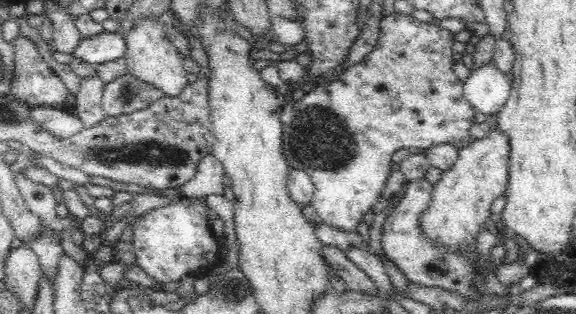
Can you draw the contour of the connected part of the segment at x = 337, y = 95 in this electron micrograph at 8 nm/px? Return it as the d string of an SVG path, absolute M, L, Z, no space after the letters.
M395 16L392 18L382 18L380 21L380 32L377 45L369 52L361 63L356 63L352 67L346 69L337 78L325 82L323 84L312 87L307 94L298 101L287 101L287 104L279 114L281 121L281 152L290 169L305 171L313 181L314 195L312 196L311 205L321 218L322 222L331 227L344 230L345 233L355 232L361 216L375 204L375 200L379 200L381 190L389 174L391 174L391 156L401 150L401 148L409 149L421 148L424 151L438 144L452 144L459 150L466 147L473 139L469 135L469 130L473 126L473 117L475 111L471 109L471 105L467 103L467 99L463 96L464 82L453 73L453 44L455 41L455 32L451 32L440 25L440 19L433 18L429 22L418 21L413 17Z

